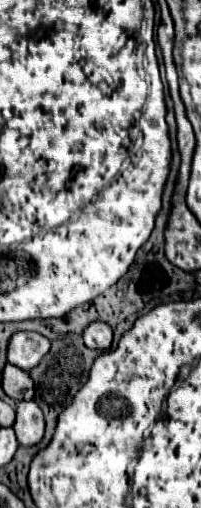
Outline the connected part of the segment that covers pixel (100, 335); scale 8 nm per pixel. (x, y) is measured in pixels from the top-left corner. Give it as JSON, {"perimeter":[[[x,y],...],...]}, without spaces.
{"perimeter":[[[91,323],[83,331],[83,341],[93,349],[109,349],[113,341],[113,329],[107,323]]]}

